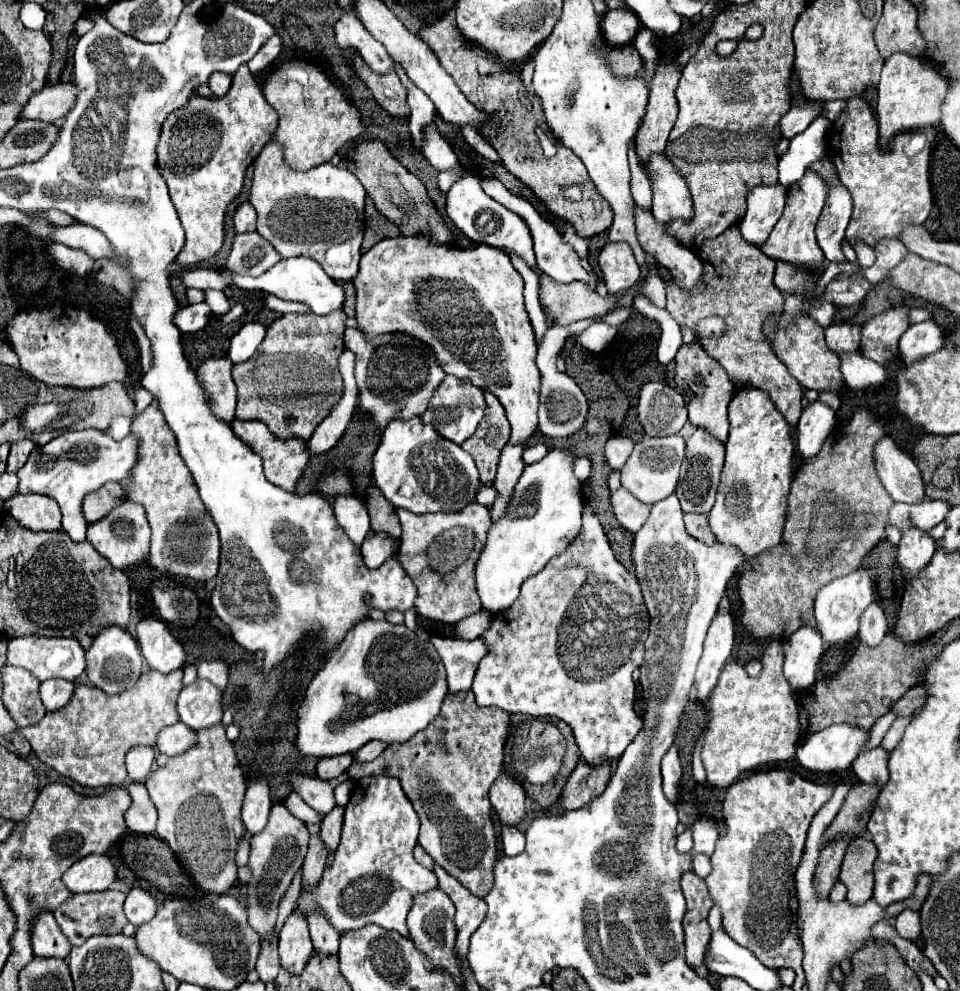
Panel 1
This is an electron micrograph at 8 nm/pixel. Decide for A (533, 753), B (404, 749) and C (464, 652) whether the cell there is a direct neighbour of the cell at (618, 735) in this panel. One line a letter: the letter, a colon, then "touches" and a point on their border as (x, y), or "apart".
A: touches (558, 719)
B: touches (487, 706)
C: touches (479, 661)

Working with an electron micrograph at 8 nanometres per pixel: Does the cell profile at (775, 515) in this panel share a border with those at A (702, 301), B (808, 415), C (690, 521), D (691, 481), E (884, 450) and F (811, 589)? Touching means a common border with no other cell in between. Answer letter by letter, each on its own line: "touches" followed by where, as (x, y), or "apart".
A: touches (771, 402)
B: touches (794, 440)
C: touches (709, 528)
D: touches (720, 479)
E: apart
F: touches (783, 524)

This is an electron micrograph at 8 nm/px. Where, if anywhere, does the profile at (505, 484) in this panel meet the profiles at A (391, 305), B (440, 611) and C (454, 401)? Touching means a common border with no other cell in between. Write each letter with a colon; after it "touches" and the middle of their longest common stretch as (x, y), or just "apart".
A: touches (516, 443)
B: touches (490, 514)
C: apart

